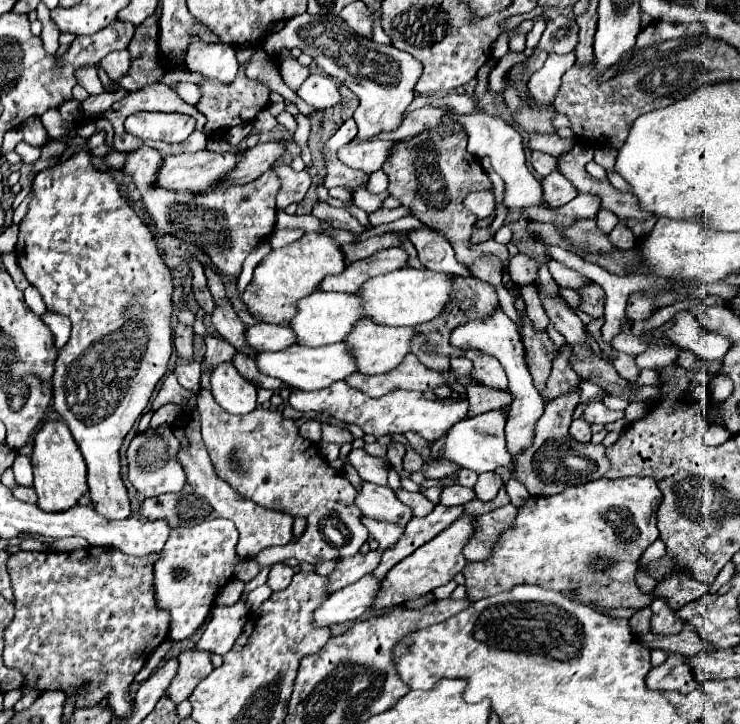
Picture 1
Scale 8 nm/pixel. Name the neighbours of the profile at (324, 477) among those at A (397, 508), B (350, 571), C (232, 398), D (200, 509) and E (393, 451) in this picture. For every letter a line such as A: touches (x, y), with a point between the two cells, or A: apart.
A: touches (357, 505)
B: touches (351, 556)
C: touches (227, 410)
D: touches (230, 483)
E: apart

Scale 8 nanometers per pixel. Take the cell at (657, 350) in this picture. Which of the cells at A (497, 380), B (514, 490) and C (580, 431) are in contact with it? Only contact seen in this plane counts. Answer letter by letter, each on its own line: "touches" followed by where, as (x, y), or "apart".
A: apart
B: apart
C: apart

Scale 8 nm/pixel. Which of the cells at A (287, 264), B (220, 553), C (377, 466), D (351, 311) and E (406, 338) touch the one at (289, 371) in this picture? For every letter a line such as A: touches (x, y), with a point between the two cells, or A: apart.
A: apart
B: apart
C: apart
D: touches (319, 345)
E: touches (354, 353)

